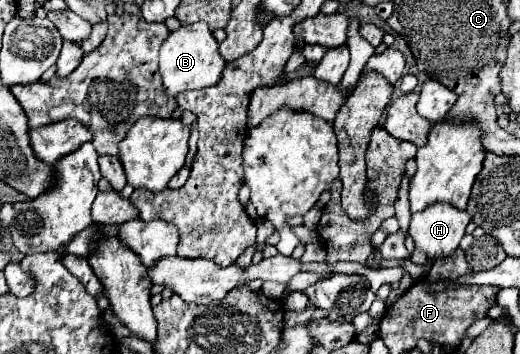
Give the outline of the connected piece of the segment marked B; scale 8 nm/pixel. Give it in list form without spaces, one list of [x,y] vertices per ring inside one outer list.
[[[198,21],[192,25],[182,25],[178,31],[170,33],[160,49],[160,75],[164,81],[164,91],[172,97],[190,89],[204,89],[216,85],[226,67],[226,61],[218,53],[218,41],[206,23]]]

